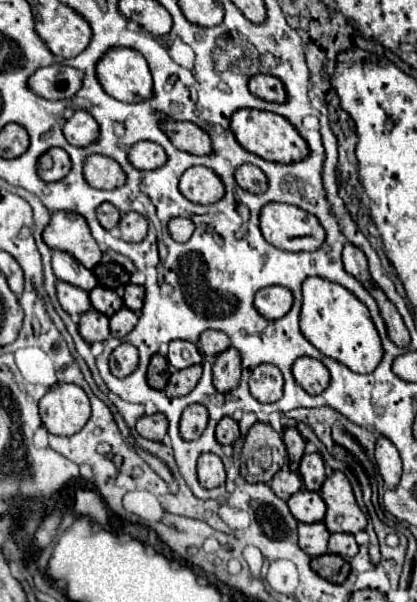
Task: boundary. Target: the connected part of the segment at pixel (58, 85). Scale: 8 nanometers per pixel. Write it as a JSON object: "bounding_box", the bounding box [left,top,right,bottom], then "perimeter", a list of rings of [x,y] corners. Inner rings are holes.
{"bounding_box":[28,64,80,100],"perimeter":[[[58,64],[38,68],[28,78],[28,88],[46,100],[72,98],[80,88],[80,72],[76,72],[76,68]]]}

